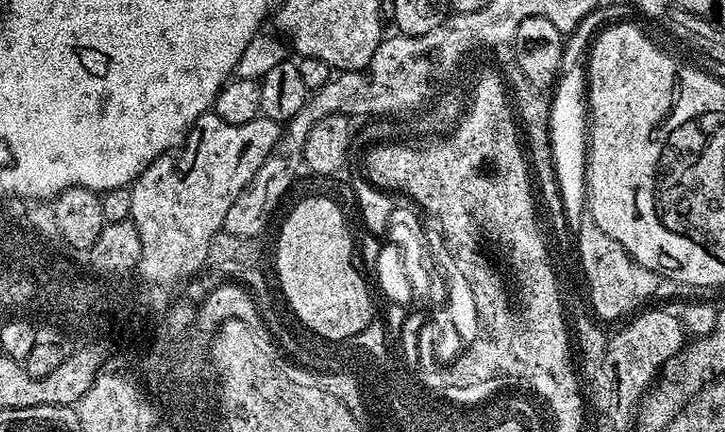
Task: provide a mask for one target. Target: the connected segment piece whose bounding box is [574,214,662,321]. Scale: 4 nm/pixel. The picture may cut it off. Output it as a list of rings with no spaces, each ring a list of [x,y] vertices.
[[[591,214],[580,219],[574,232],[576,252],[580,255],[580,268],[584,271],[585,282],[588,283],[587,303],[600,307],[604,319],[615,321],[619,321],[620,316],[628,318],[637,310],[643,309],[647,305],[644,303],[659,290],[661,277],[654,270],[642,266],[642,262],[635,260],[617,240],[610,238],[610,234],[606,234],[606,230],[602,230],[602,226],[594,222]]]

